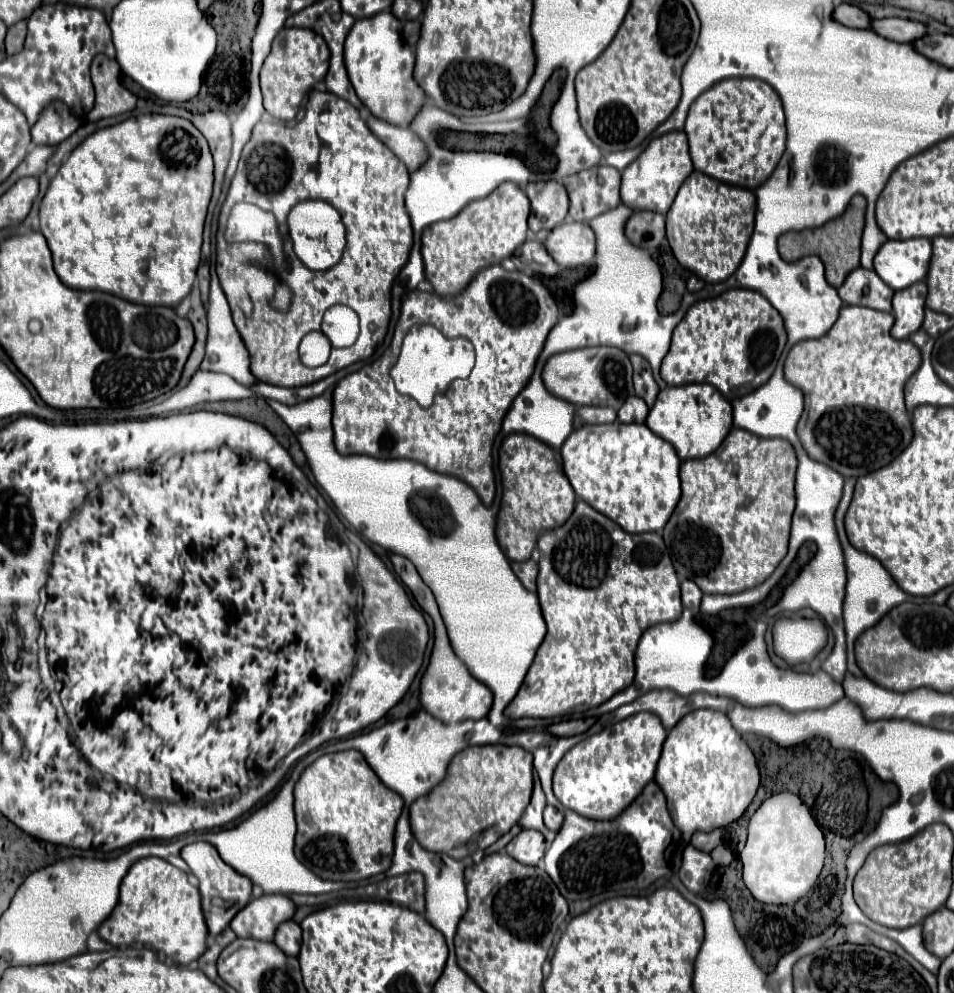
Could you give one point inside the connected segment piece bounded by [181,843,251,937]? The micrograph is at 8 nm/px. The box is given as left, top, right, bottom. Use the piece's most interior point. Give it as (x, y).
(225, 892)

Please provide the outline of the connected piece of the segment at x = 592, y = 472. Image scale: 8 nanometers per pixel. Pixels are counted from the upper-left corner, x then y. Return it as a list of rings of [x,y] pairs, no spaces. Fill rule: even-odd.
[[[607,423],[607,425],[587,425],[575,429],[561,447],[563,469],[565,475],[575,489],[577,497],[587,501],[593,509],[603,513],[605,517],[613,519],[621,525],[627,533],[643,533],[643,531],[661,531],[665,521],[671,517],[673,509],[681,497],[681,483],[679,483],[679,465],[681,459],[675,453],[673,445],[659,439],[647,425],[639,423]]]

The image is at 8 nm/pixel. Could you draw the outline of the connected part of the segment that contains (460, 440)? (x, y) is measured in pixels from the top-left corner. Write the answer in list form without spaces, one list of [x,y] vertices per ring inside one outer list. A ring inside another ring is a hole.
[[[491,265],[479,271],[469,287],[457,297],[443,298],[435,293],[421,293],[412,290],[405,294],[391,347],[373,363],[361,367],[359,371],[347,375],[339,381],[333,393],[333,431],[335,445],[341,455],[369,455],[377,459],[413,459],[425,467],[453,475],[469,483],[481,497],[481,501],[491,507],[495,497],[495,475],[493,475],[493,441],[501,431],[503,417],[511,407],[513,399],[529,383],[539,353],[543,351],[545,339],[559,317],[559,305],[549,293],[549,289],[537,279],[521,271],[505,271],[501,265]],[[432,324],[445,337],[465,337],[475,347],[475,367],[465,381],[453,381],[445,393],[439,393],[431,407],[423,409],[419,403],[407,395],[399,395],[387,371],[395,365],[400,353],[402,338],[414,325]]]

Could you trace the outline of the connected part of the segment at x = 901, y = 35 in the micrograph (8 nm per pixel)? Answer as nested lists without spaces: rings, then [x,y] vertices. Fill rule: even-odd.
[[[889,17],[889,19],[875,19],[873,31],[885,39],[891,39],[897,43],[913,43],[927,33],[927,27],[921,21]]]

